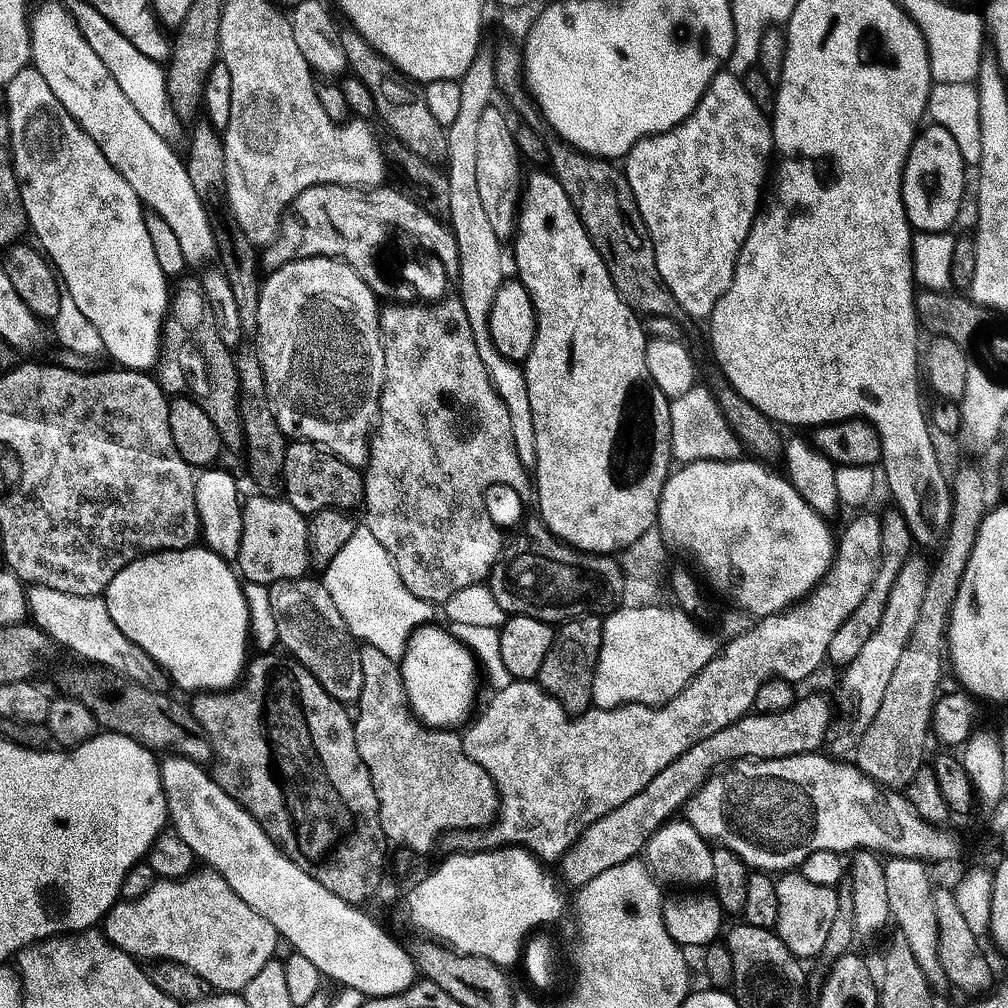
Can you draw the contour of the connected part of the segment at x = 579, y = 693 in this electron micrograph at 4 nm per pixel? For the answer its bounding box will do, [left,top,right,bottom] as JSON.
[538,616,604,718]

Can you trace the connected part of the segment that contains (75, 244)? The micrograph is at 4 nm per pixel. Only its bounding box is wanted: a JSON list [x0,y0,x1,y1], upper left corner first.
[6,66,170,372]

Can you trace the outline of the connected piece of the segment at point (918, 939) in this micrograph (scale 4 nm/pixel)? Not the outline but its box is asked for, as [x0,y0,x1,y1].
[884,858,948,990]

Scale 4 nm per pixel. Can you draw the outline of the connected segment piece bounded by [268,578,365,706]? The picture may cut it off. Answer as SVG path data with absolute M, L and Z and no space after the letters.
M308 578L287 580L268 588L270 606L273 607L280 635L279 647L314 678L318 678L326 694L345 706L355 705L364 689L364 657L356 637L346 626L342 614L338 614L338 606L334 606L330 590L326 590L323 582L311 584L310 581Z

